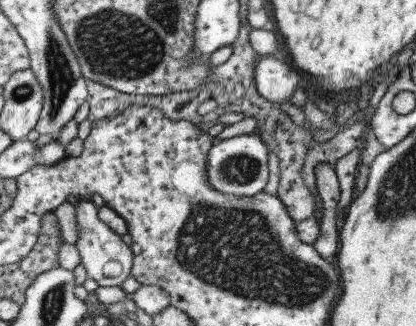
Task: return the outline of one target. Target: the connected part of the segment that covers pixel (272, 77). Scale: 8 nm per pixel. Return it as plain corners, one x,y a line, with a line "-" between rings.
270,55
259,56
255,65
257,92
270,102
291,105
291,95
301,85
303,75
291,65

